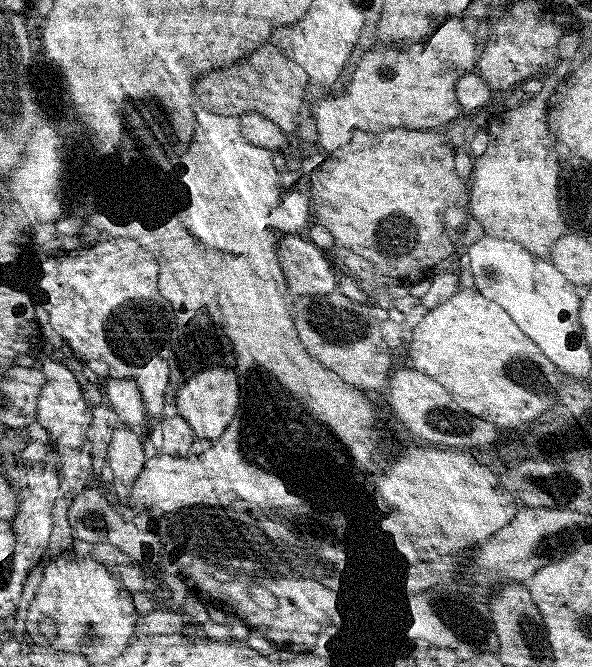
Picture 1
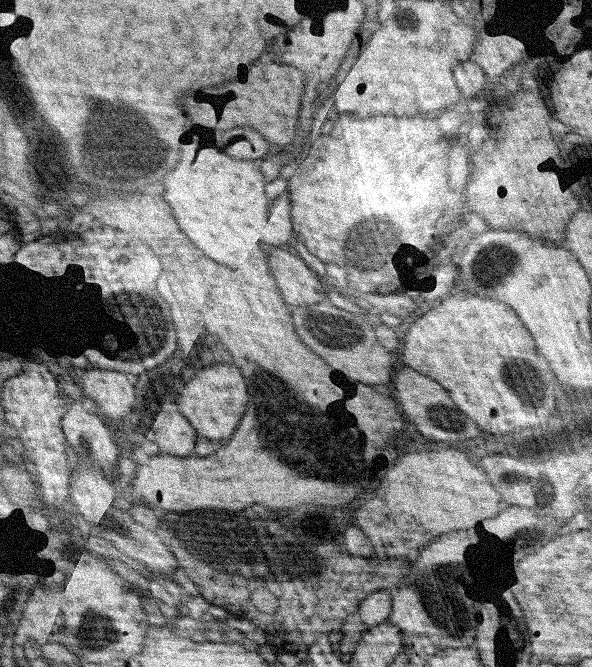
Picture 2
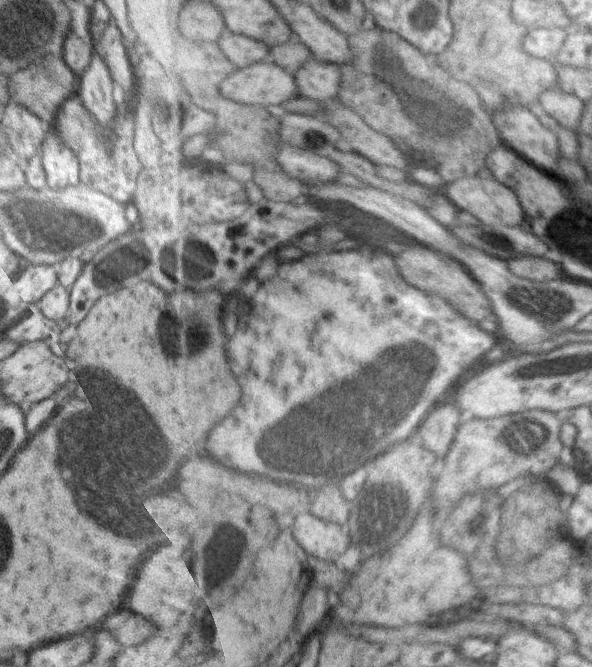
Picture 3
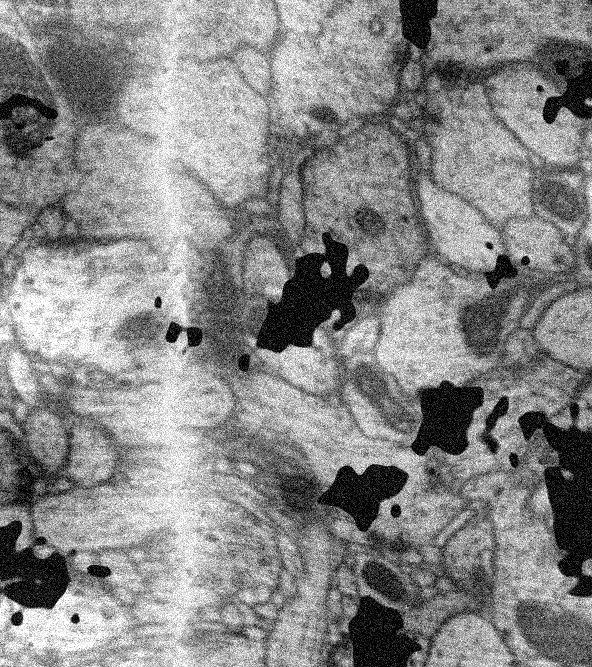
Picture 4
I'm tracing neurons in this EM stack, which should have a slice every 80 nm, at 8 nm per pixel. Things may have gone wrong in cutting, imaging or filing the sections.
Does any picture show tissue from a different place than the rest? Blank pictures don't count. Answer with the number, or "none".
3

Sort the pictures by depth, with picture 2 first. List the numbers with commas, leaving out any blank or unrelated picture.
2, 1, 4

